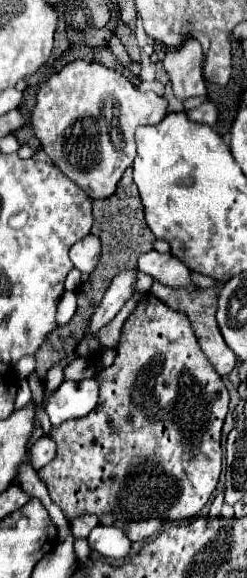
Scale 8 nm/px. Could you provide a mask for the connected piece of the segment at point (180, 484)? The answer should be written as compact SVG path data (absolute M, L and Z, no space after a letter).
M151 292L143 294L137 308L131 312L129 320L125 320L125 326L123 326L123 332L121 332L121 342L117 346L117 356L115 356L113 366L101 368L95 378L97 378L97 384L99 384L97 408L93 408L83 418L63 422L59 428L53 428L51 434L49 434L57 442L57 456L55 456L53 462L49 462L49 466L41 468L37 474L39 474L41 482L47 486L51 500L55 504L59 504L59 508L63 510L63 514L69 520L77 514L87 514L87 512L95 514L101 524L119 526L121 530L125 530L125 534L129 536L131 542L145 540L145 538L161 532L161 528L165 524L199 516L201 508L207 504L209 496L213 494L213 490L217 486L217 480L219 480L219 474L221 474L221 456L223 456L221 454L221 428L223 428L223 422L225 422L225 416L227 416L229 392L227 392L225 384L221 382L221 376L213 370L213 366L209 366L209 360L205 358L205 354L201 354L201 348L197 346L197 338L195 338L195 334L189 326L189 320L185 318L185 314L165 306Z

